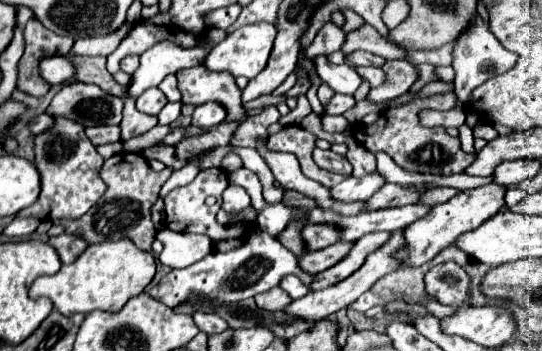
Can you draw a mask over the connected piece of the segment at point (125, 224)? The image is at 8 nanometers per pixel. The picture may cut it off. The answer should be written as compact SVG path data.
M131 152L115 154L115 156L107 158L101 168L101 178L107 184L107 192L99 198L99 202L87 214L83 214L83 218L77 218L77 220L65 218L55 224L63 224L65 232L69 232L69 234L77 234L81 238L85 236L85 240L89 244L107 242L107 240L115 242L115 240L127 236L135 242L137 248L149 252L151 244L155 240L155 226L151 222L149 210L155 204L155 200L159 198L159 190L169 180L169 176L171 176L169 168L165 168L161 172L151 170L147 160L141 154L131 154Z

